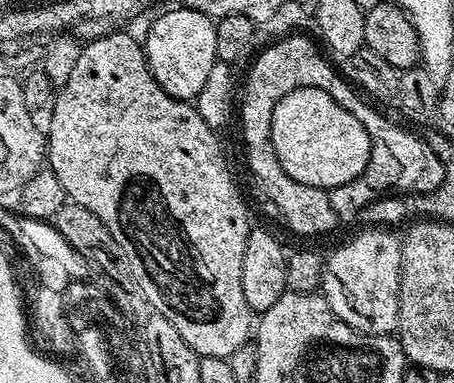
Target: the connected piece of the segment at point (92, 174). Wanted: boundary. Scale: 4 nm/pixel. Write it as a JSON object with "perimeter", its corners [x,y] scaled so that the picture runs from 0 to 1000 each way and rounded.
{"perimeter":[[[275,81],[189,107],[178,117],[178,141],[159,178],[154,204],[143,222],[132,225],[130,240],[117,256],[117,279],[106,298],[108,337],[104,334],[104,431],[121,457],[130,457],[130,478],[139,478],[145,517],[159,533],[192,540],[207,561],[227,572],[227,593],[244,603],[253,634],[271,645],[271,666],[280,666],[280,687],[289,697],[289,718],[308,749],[311,768],[333,804],[348,815],[359,833],[377,833],[385,843],[385,864],[403,875],[403,885],[430,914],[434,930],[502,935],[529,901],[542,898],[553,880],[553,809],[544,781],[535,781],[535,655],[544,645],[548,601],[548,556],[540,548],[540,525],[504,454],[504,431],[487,402],[487,379],[478,371],[480,350],[434,298],[432,282],[419,266],[399,264],[392,253],[368,248],[359,227],[339,206],[328,183],[328,159],[319,149],[315,117],[300,110]]]}

